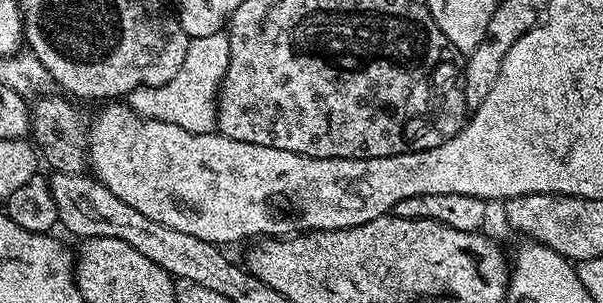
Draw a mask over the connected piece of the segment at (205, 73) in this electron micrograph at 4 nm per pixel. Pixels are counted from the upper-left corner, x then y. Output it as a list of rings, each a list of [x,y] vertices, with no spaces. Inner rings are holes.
[[[222,32],[211,36],[199,36],[192,39],[187,48],[187,56],[183,56],[183,68],[167,80],[162,86],[140,86],[128,95],[128,105],[136,114],[143,118],[154,118],[167,124],[179,124],[179,128],[187,128],[187,132],[196,134],[211,134],[217,130],[217,95],[221,92],[221,82],[225,79],[229,63],[229,35]]]

